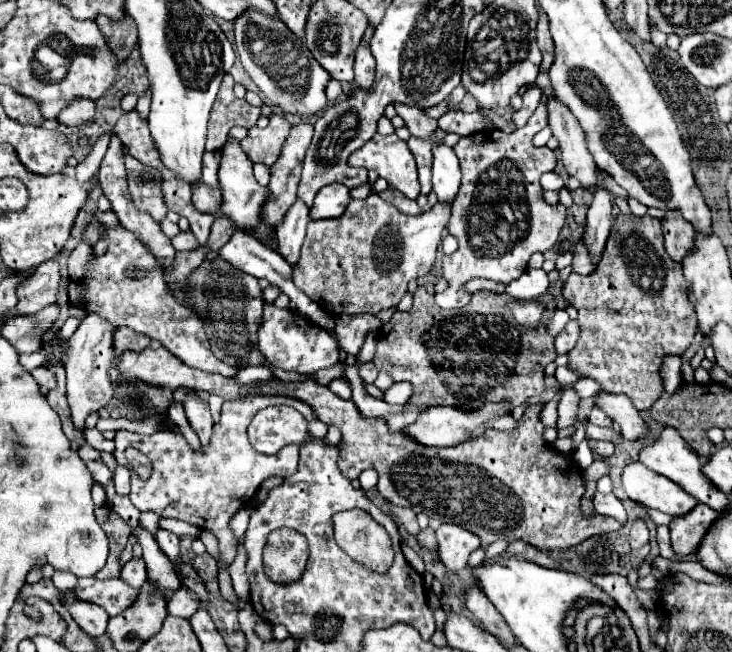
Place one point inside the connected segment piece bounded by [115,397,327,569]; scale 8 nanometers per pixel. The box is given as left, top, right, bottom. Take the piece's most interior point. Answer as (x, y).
(206, 487)

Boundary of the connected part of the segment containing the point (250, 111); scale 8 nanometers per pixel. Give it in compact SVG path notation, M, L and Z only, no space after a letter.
M227 73L213 105L211 123L207 125L207 151L219 151L225 145L231 127L241 125L251 129L259 117L259 107L251 107L245 99L237 99L233 95L233 79Z

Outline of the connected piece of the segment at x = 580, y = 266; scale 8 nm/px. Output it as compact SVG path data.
M583 237L575 241L573 253L575 253L575 255L573 255L571 267L573 267L575 273L579 273L579 275L589 275L589 273L595 271L595 263L593 263L593 259L591 259L589 249L587 249L585 243L583 243Z

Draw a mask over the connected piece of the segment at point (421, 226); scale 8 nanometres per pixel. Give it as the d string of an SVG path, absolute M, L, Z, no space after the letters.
M371 193L367 199L351 201L347 211L339 219L309 221L307 237L301 249L301 259L299 265L295 265L293 269L293 283L331 317L339 317L341 313L377 315L383 309L397 307L397 303L407 291L407 283L411 279L423 277L433 267L437 247L447 227L447 219L451 217L449 211L451 209L443 209L443 205L437 203L431 211L419 217L407 217L375 193Z

